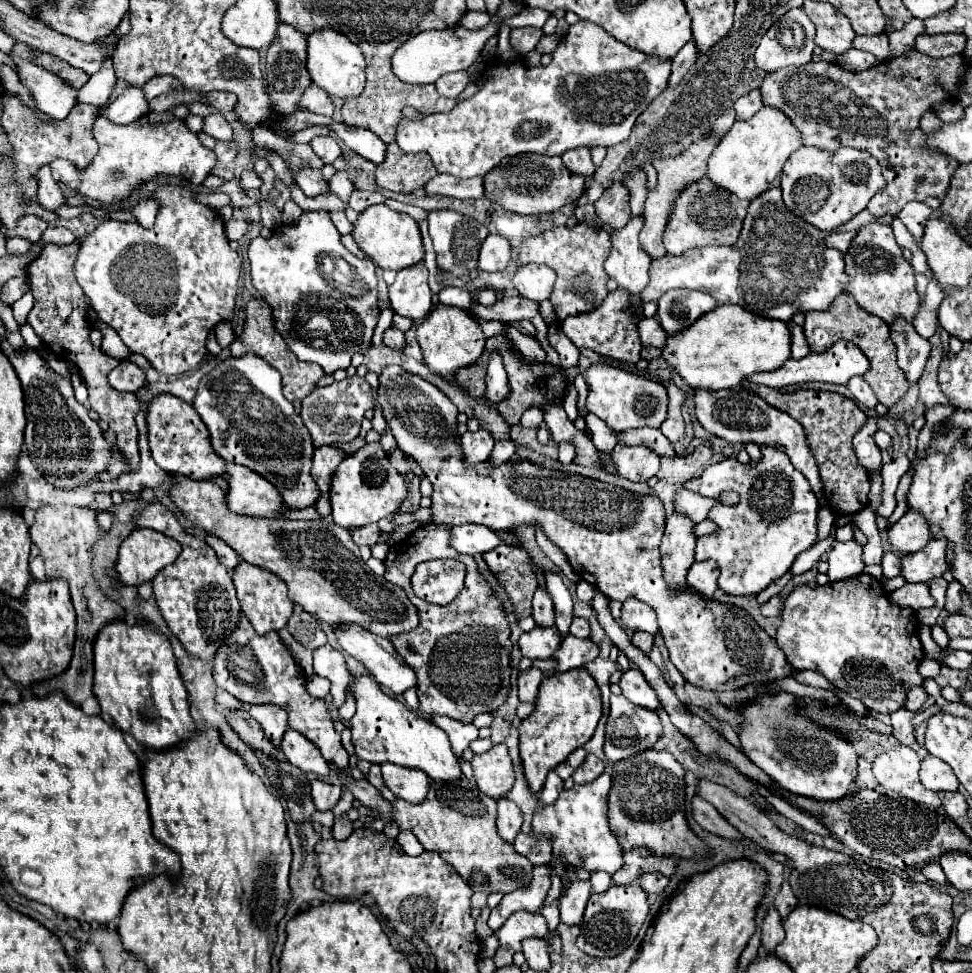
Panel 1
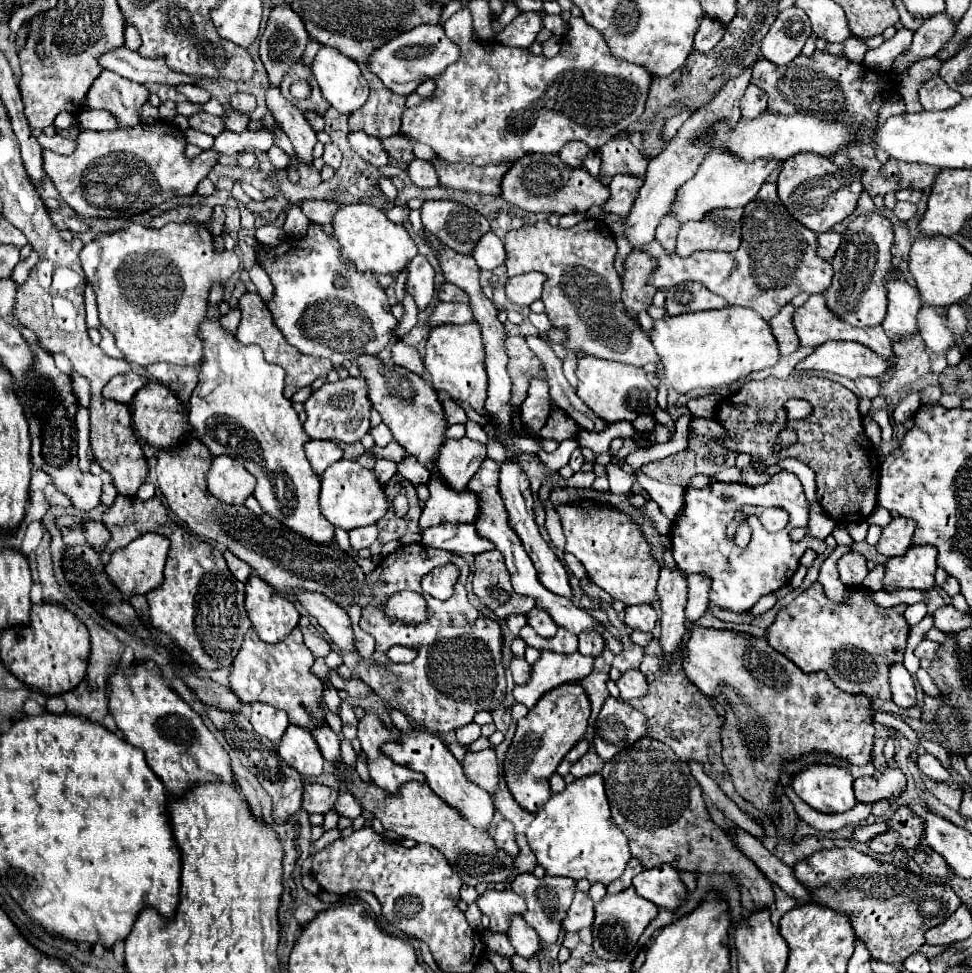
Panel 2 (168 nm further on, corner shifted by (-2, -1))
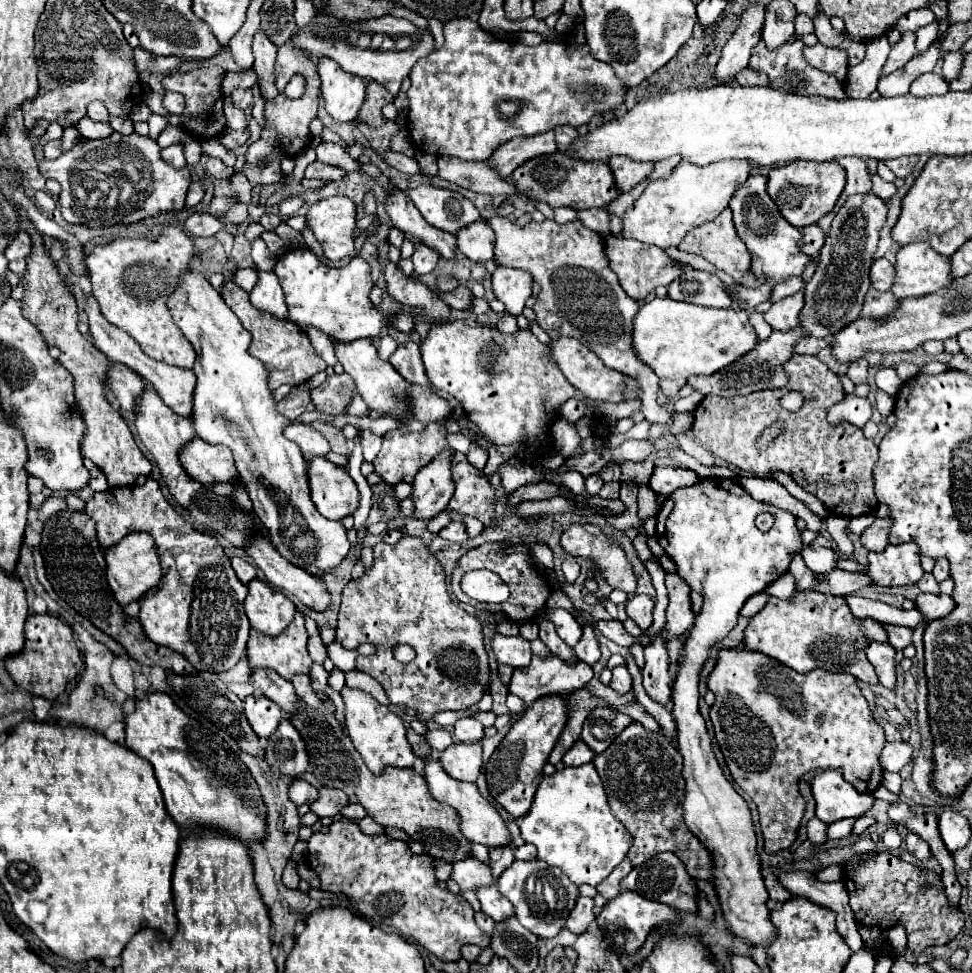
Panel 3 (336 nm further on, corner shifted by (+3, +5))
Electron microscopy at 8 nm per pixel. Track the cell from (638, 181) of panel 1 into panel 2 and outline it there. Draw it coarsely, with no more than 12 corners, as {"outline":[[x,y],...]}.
{"outline":[[629,139],[601,147],[601,173],[643,177],[647,159]]}

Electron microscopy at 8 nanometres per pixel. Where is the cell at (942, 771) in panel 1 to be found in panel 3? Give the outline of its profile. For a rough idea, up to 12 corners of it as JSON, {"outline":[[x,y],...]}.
{"outline":[[886,743],[880,753],[884,771],[900,771],[914,755],[906,743]]}

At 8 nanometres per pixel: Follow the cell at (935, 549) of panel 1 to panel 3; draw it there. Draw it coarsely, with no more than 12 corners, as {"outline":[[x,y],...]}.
{"outline":[[914,543],[868,553],[874,585],[912,585],[924,575]]}

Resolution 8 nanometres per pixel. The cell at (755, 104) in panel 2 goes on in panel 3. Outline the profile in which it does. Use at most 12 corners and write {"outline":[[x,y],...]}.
{"outline":[[744,67],[736,83],[764,85],[768,77],[760,71]]}

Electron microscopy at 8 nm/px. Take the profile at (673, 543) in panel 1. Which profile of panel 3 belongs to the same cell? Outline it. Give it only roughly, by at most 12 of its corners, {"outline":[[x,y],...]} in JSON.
{"outline":[[666,643],[644,649],[644,689],[660,705],[670,701]]}

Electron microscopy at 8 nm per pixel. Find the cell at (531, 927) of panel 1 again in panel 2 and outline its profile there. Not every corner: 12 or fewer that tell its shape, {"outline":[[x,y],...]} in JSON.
{"outline":[[511,889],[485,891],[477,905],[491,933],[509,931],[511,917],[527,911]]}

